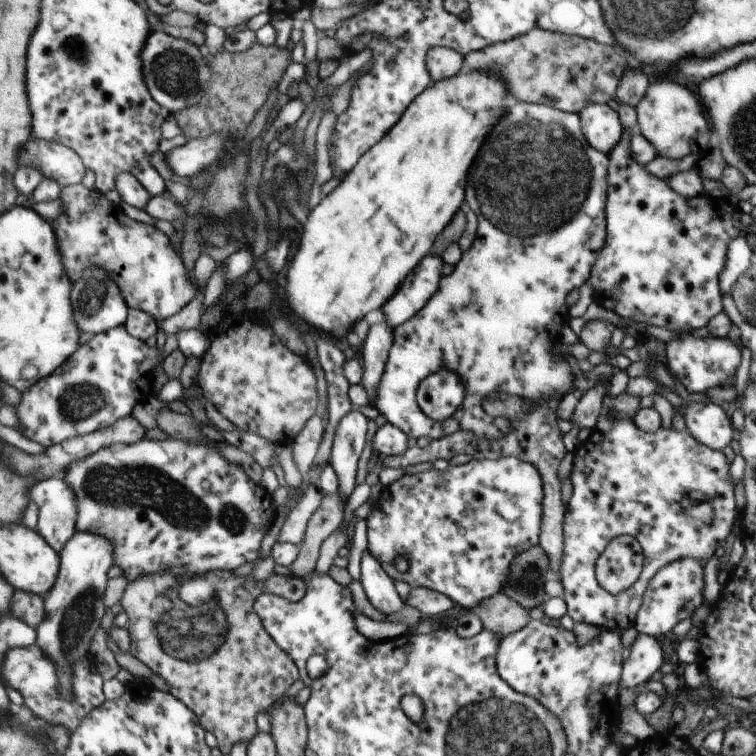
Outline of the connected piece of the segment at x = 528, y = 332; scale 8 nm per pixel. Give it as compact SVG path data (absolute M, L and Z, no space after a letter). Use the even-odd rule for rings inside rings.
M518 102L516 106L512 106L512 110L508 112L508 116L506 116L506 118L504 118L504 120L502 120L502 122L500 122L500 124L498 124L498 126L496 126L496 128L494 128L492 132L490 132L490 136L488 136L488 144L480 148L480 152L476 154L476 160L472 162L472 170L468 172L468 184L466 184L466 202L468 202L468 204L470 204L470 208L472 208L472 210L476 212L476 216L478 216L478 222L480 222L480 226L478 226L477 228L477 233L474 242L472 243L472 246L470 246L468 250L462 252L462 258L460 259L460 262L458 262L458 264L455 264L452 273L446 276L442 276L442 278L440 278L438 290L432 295L432 298L430 298L430 300L428 300L428 302L424 305L424 308L422 310L419 310L414 316L412 316L412 318L409 318L406 322L404 322L404 324L398 325L395 329L393 329L393 343L391 349L389 350L389 359L387 360L385 371L382 375L380 384L378 387L376 387L377 395L370 402L370 405L377 408L380 411L380 414L387 418L388 423L397 426L400 430L404 431L404 434L407 434L409 437L414 437L417 439L421 436L426 436L426 438L429 438L431 441L435 441L441 439L443 436L451 435L452 433L457 433L458 431L464 431L467 433L472 433L474 436L477 436L478 438L486 438L489 441L497 441L498 439L501 439L504 435L507 435L511 432L511 424L507 421L506 417L490 416L482 408L481 405L481 402L483 401L484 397L490 395L492 392L502 391L508 393L509 395L516 395L517 397L524 399L529 405L534 407L539 403L545 403L550 401L552 397L556 397L557 395L564 396L567 395L569 392L576 390L574 382L575 376L573 375L572 369L570 368L564 356L556 354L554 350L557 344L560 345L563 340L561 331L562 327L564 325L569 326L569 322L572 319L568 314L570 307L566 303L566 296L568 296L568 293L570 293L572 289L579 288L580 286L582 286L582 284L586 283L589 280L589 277L591 276L592 272L592 267L595 265L595 262L597 261L597 256L599 255L599 252L605 247L605 238L607 237L605 206L607 201L606 195L608 188L608 167L608 156L606 156L604 153L601 153L599 150L592 148L590 144L588 144L588 141L586 140L584 134L581 133L580 117L576 113L561 111L560 109L548 105L536 106L536 104L526 104L526 102ZM440 370L449 370L451 373L454 372L454 374L458 374L458 376L462 378L462 382L464 382L464 390L466 390L466 394L464 395L463 401L460 403L458 410L456 410L456 412L454 412L452 416L445 418L442 422L436 422L435 420L428 418L428 416L426 416L426 414L422 412L422 409L419 407L419 404L417 403L415 396L417 393L419 382L421 380L424 380L427 376L430 376L432 373L437 373Z

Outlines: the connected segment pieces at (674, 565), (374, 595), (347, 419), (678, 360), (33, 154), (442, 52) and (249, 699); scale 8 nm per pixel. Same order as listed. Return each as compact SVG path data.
M686 557L664 565L656 572L648 583L642 606L637 612L634 624L636 630L639 633L662 638L666 633L670 633L680 621L691 619L696 608L705 602L702 594L704 592L704 566L705 562L702 559Z
M367 551L366 556L361 558L361 578L364 592L368 600L386 616L398 612L405 602L394 587L394 581L380 566L380 563Z
M353 408L336 425L329 464L339 480L339 494L344 506L356 488L356 470L366 446L369 419Z
M682 331L679 337L665 342L666 368L671 375L680 380L690 393L705 392L714 386L734 387L735 373L742 358L738 349L728 338L698 337L690 331Z
M40 139L32 140L28 146L24 146L20 164L38 169L44 177L55 180L61 187L81 183L86 174L83 159L75 150Z
M437 46L427 52L426 64L432 82L456 76L464 64L464 57L453 48Z
M168 570L166 573L152 573L151 575L144 575L137 578L134 582L128 583L124 594L122 595L120 604L123 606L123 610L127 612L129 618L129 635L131 638L131 645L129 653L135 656L143 662L154 672L164 678L164 680L171 686L171 691L180 702L183 702L192 712L197 716L198 722L208 732L212 732L216 736L218 741L218 748L222 754L229 755L231 748L238 744L240 741L246 741L247 744L252 740L252 737L259 731L257 722L255 721L256 715L259 712L270 710L271 706L280 699L289 688L299 678L299 668L296 663L290 658L289 654L286 654L282 647L268 634L268 631L264 628L261 618L254 610L254 601L264 593L272 593L279 597L285 598L290 602L298 602L302 600L305 595L305 584L302 578L297 577L294 574L290 575L277 575L276 573L270 575L264 582L259 583L254 581L250 576L236 577L232 575L232 571L210 571L206 575L200 577L192 577L190 579L184 578L184 582L179 580L179 577L174 577Z

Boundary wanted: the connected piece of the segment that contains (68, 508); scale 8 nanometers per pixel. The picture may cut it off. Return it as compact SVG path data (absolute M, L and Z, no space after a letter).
M51 477L28 490L39 508L38 530L50 545L61 551L75 533L77 504L71 486L62 478Z

